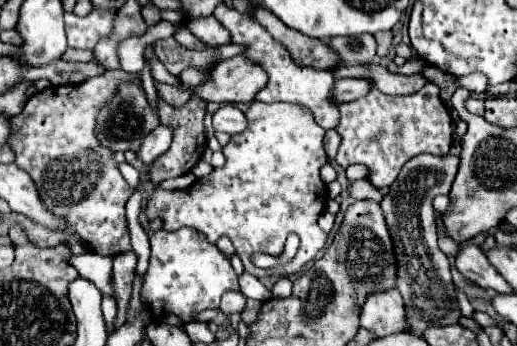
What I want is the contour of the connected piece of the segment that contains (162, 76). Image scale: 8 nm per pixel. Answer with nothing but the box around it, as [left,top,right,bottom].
[146,47,180,87]

